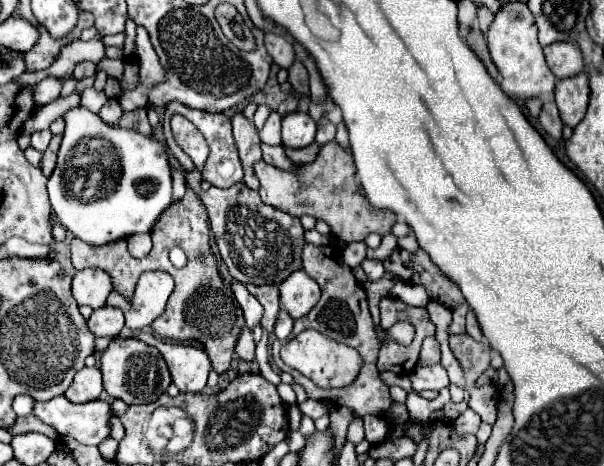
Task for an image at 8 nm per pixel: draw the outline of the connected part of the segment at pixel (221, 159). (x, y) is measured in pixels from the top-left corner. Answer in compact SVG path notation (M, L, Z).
M170 102L162 114L162 128L164 128L164 140L166 140L166 146L172 150L172 154L178 158L178 162L182 164L184 170L194 170L194 162L190 160L190 156L178 148L178 144L174 142L172 138L172 130L170 130L170 116L172 114L182 114L186 116L200 132L202 136L208 140L208 146L210 146L210 158L206 160L204 168L202 168L202 178L208 180L212 186L220 186L220 188L228 188L236 182L242 180L242 164L240 164L240 158L238 158L238 152L236 152L236 144L232 140L232 128L230 128L230 118L226 114L212 114L212 112L204 112L204 110L194 110L194 108L188 108L184 106L182 102Z

